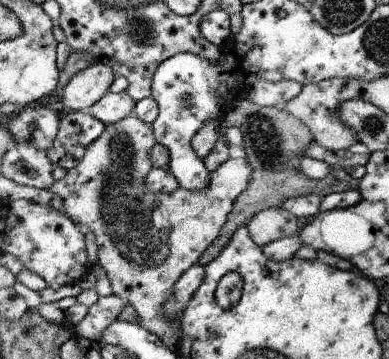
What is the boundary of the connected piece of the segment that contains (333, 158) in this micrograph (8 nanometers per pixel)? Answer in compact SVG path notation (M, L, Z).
M361 141L353 143L353 146L344 151L329 150L311 142L303 157L315 158L315 160L327 162L331 167L338 166L346 170L357 166L357 164L364 165L369 160L371 153Z

